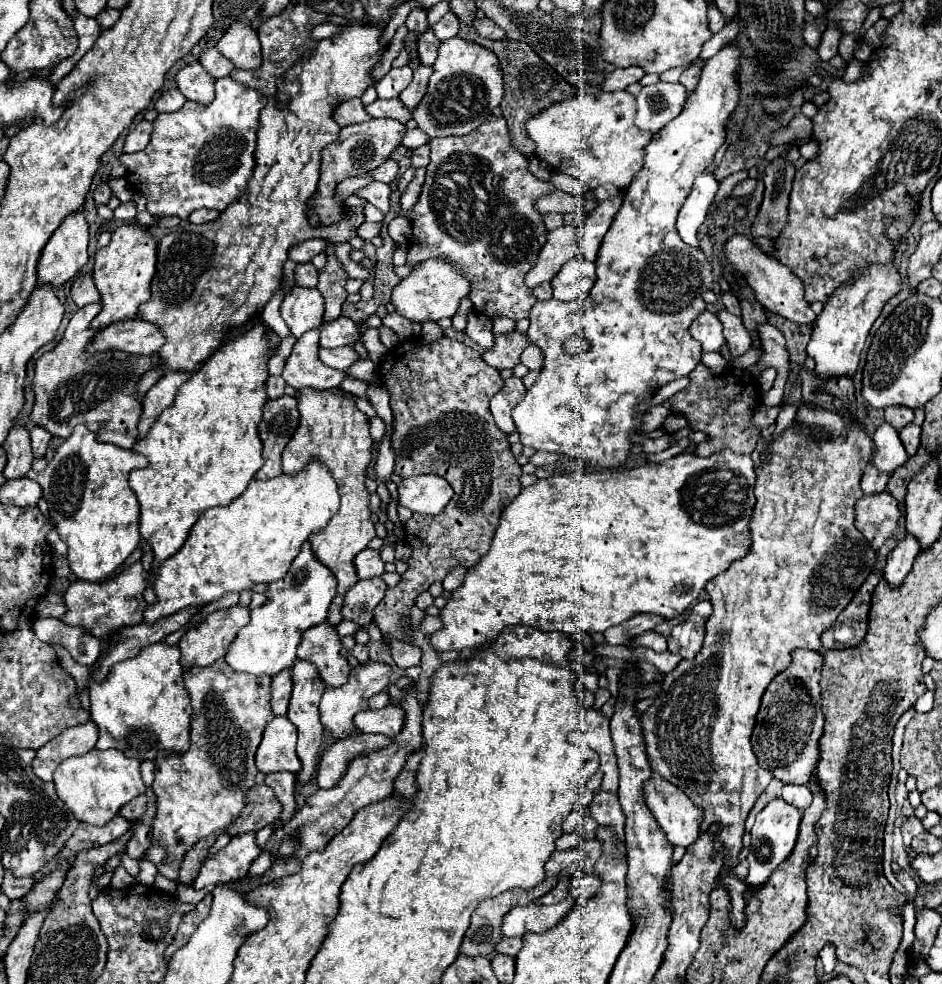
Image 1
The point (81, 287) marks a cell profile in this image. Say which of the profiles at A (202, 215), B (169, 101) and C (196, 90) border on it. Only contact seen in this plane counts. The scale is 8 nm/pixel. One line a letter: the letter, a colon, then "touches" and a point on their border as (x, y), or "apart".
A: apart
B: apart
C: apart

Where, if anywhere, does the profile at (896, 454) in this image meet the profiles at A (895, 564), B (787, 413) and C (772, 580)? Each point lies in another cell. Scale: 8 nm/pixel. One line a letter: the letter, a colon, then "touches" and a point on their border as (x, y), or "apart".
A: apart
B: apart
C: touches (874, 449)

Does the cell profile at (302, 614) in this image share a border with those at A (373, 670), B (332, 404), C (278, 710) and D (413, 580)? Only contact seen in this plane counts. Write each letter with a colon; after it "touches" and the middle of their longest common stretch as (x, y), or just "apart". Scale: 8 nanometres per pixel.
A: apart
B: touches (330, 572)
C: touches (280, 671)
D: apart

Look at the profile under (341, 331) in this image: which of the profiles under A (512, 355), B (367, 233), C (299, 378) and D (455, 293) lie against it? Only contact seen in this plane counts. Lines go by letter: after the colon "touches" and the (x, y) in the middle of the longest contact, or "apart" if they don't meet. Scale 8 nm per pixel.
A: apart
B: apart
C: touches (320, 336)
D: apart

